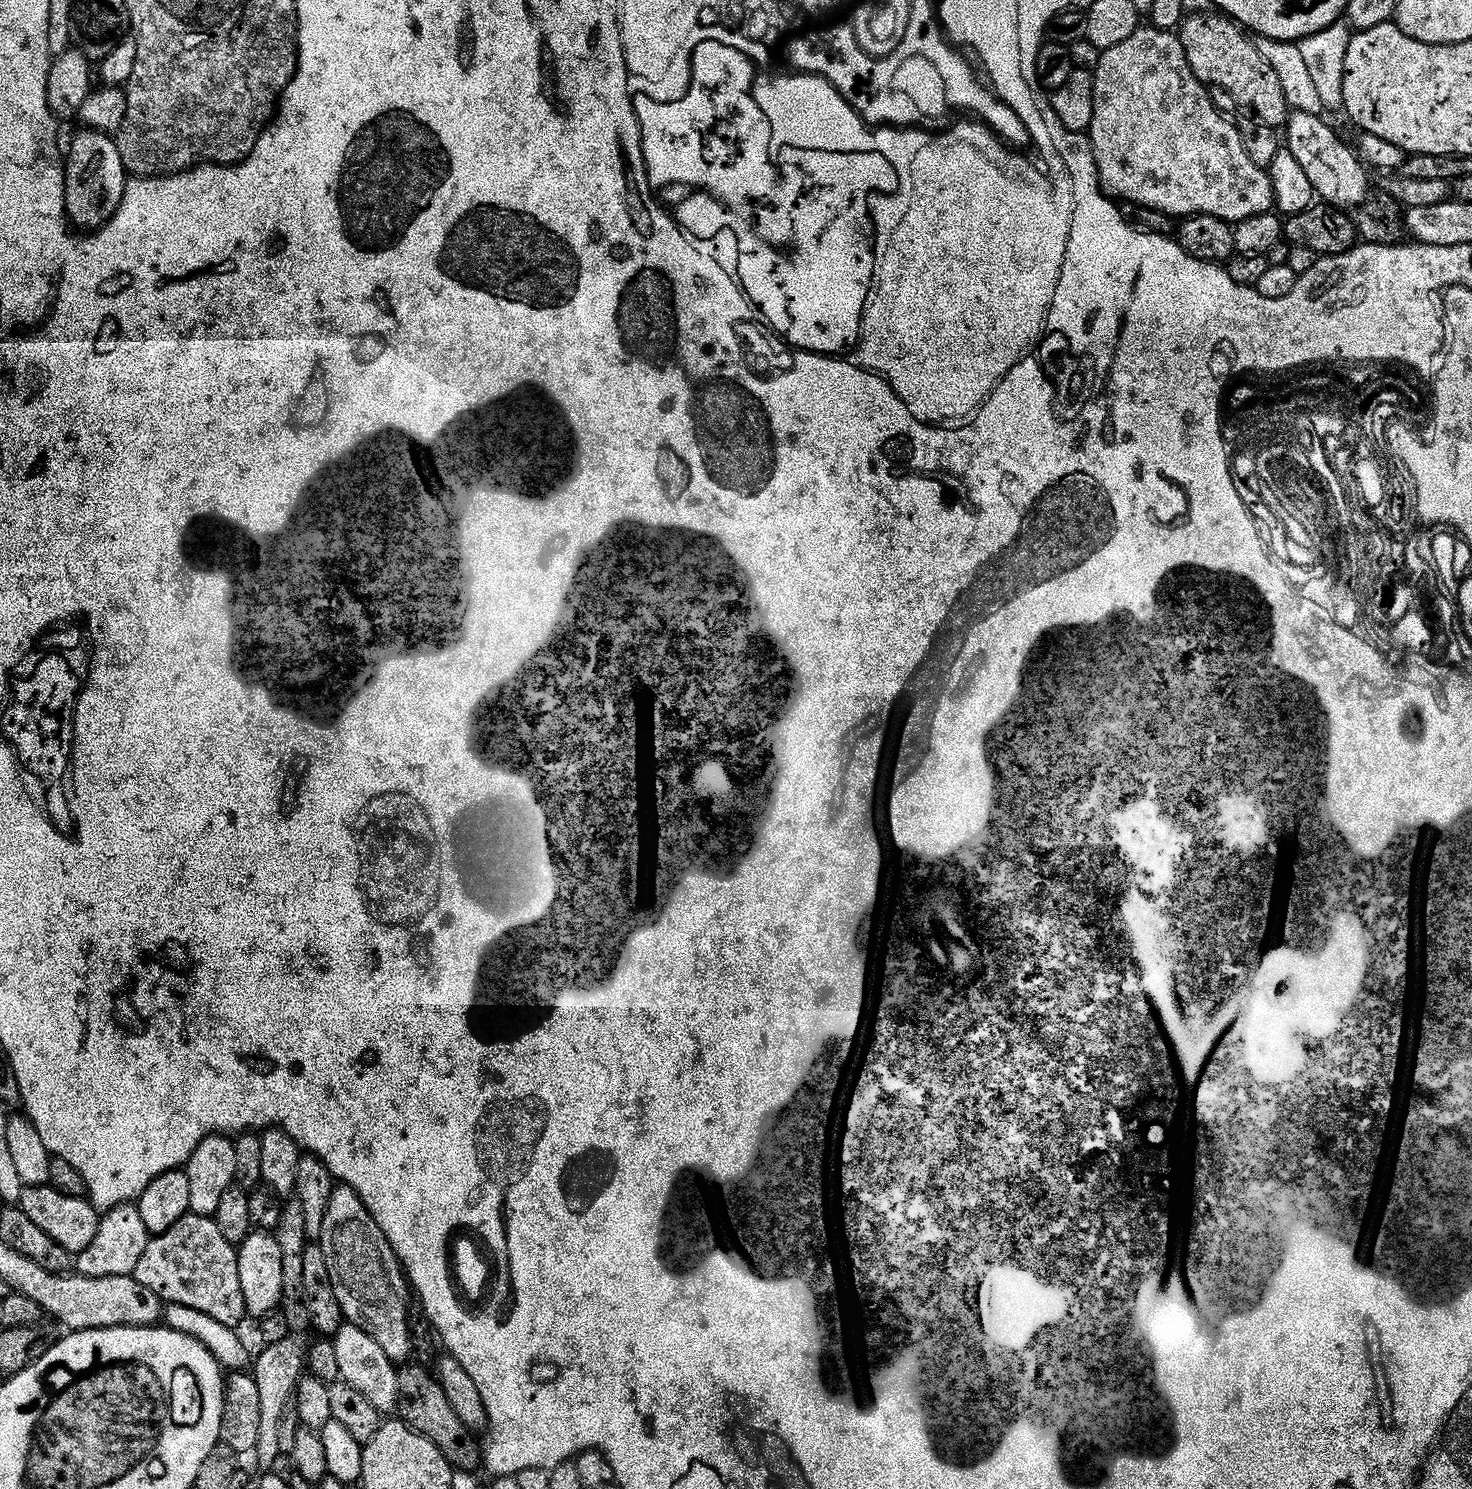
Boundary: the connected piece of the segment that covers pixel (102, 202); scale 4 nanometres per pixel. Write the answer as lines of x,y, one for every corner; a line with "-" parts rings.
80,130
72,145
66,148
64,166
64,197
71,227
95,230
108,224
122,202
129,179
115,139
107,132

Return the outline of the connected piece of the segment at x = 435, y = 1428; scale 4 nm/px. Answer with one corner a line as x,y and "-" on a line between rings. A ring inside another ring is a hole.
412,1363
403,1365
399,1370
400,1403
398,1405
399,1417
408,1424
416,1433
430,1438
432,1442
445,1455
453,1469
472,1470
481,1463
482,1448
478,1440
475,1440
473,1431
465,1426
458,1418
454,1408
447,1401
445,1391
441,1384
428,1371

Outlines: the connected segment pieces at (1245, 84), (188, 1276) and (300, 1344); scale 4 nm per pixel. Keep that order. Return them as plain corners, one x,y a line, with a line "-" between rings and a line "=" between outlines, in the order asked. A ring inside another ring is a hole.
1211,10
1189,15
1181,23
1178,35
1190,70
1205,86
1221,88
1230,94
1237,109
1244,108
1240,110
1255,116
1260,123
1277,130
1285,127
1290,109
1286,94
1282,94
1282,81
1266,58
1259,54
1255,39
1241,25
=
186,1215
170,1230
160,1236
152,1236
146,1246
146,1254
138,1258
134,1273
165,1305
177,1304
190,1310
202,1310
210,1314
222,1326
239,1329
246,1320
246,1298
242,1298
242,1281
238,1279
238,1248
226,1242
222,1230
210,1216
=
289,1335
282,1338
280,1342
263,1349
264,1353
260,1357
255,1357
254,1375
258,1382
258,1411
262,1413
262,1422
258,1425
258,1446
254,1453
254,1459
264,1467
264,1470
272,1470
276,1464
276,1459
281,1459
278,1448
278,1426
282,1419
282,1410
285,1409
286,1402
296,1395
296,1388
306,1372
306,1357
309,1345
304,1344
303,1335

